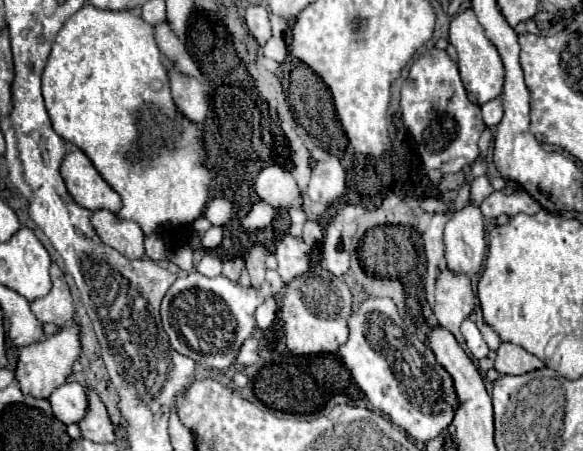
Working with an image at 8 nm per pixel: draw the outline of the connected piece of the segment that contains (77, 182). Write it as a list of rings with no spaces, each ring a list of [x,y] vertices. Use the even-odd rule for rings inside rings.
[[[72,143],[66,145],[68,153],[62,159],[60,175],[66,183],[68,193],[84,209],[108,209],[116,213],[122,207],[120,195],[100,177],[90,159]]]

